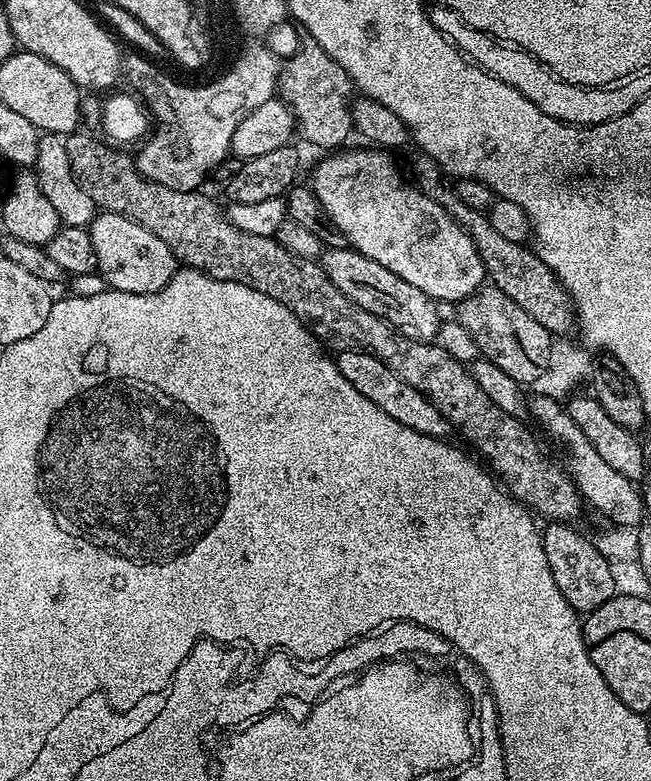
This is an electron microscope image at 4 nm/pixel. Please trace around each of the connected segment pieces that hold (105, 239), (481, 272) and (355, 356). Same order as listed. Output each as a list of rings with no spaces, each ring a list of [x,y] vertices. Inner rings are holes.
[[[101,211],[88,229],[95,250],[96,267],[106,278],[109,289],[124,293],[156,293],[172,280],[178,267],[176,256],[166,242],[151,234],[136,220]]]
[[[376,146],[363,147],[345,147],[325,155],[328,156],[325,160],[317,162],[310,187],[324,208],[324,213],[333,226],[342,230],[349,245],[357,252],[378,262],[378,266],[386,266],[390,274],[398,274],[398,278],[410,282],[410,286],[418,286],[418,290],[422,290],[422,294],[426,294],[431,300],[465,300],[486,280],[484,261],[479,257],[474,242],[438,202],[427,197],[415,183],[407,184],[404,181],[403,174],[396,169],[396,164],[388,157],[391,155],[387,151]]]
[[[368,350],[344,351],[348,352],[335,357],[336,368],[342,374],[342,378],[346,378],[346,382],[350,382],[350,386],[354,386],[354,390],[358,390],[358,394],[366,394],[366,398],[370,398],[370,402],[374,402],[374,406],[386,410],[386,414],[390,414],[392,418],[398,418],[398,422],[402,422],[404,426],[410,426],[422,434],[443,437],[444,431],[449,431],[450,425],[444,415],[419,390],[410,386],[402,378],[398,378],[394,374],[394,370],[390,370],[380,361],[379,356]]]

